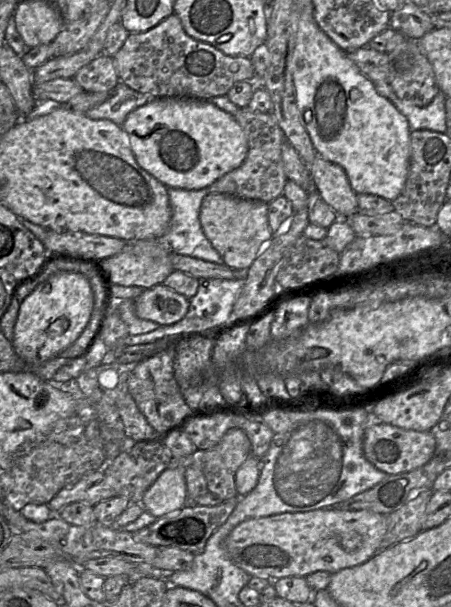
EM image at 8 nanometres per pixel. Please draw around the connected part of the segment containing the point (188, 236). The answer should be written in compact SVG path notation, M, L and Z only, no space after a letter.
M168 188L168 193L171 220L169 228L163 237L164 243L173 253L224 265L224 260L205 236L200 223L201 204L204 198L211 193L209 192L209 188L200 190Z

